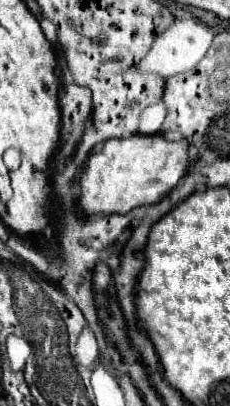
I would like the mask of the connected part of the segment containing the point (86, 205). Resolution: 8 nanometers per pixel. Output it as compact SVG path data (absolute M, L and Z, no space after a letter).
M129 136L121 140L107 140L103 148L91 152L79 180L77 180L77 206L81 214L127 214L137 206L159 202L169 190L173 190L187 174L191 158L187 154L189 144L169 142L161 136Z

